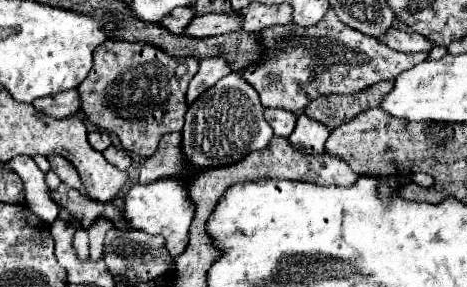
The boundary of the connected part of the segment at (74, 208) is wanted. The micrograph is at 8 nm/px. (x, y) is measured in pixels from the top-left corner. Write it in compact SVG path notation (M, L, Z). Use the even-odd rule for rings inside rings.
M61 183L57 191L50 192L50 197L57 205L63 205L65 209L69 209L75 219L81 223L83 229L87 229L97 217L107 217L115 223L117 229L127 229L129 225L125 223L121 211L111 205L111 203L97 203L97 201L91 201L87 195L81 195L79 191L71 189L69 185Z

